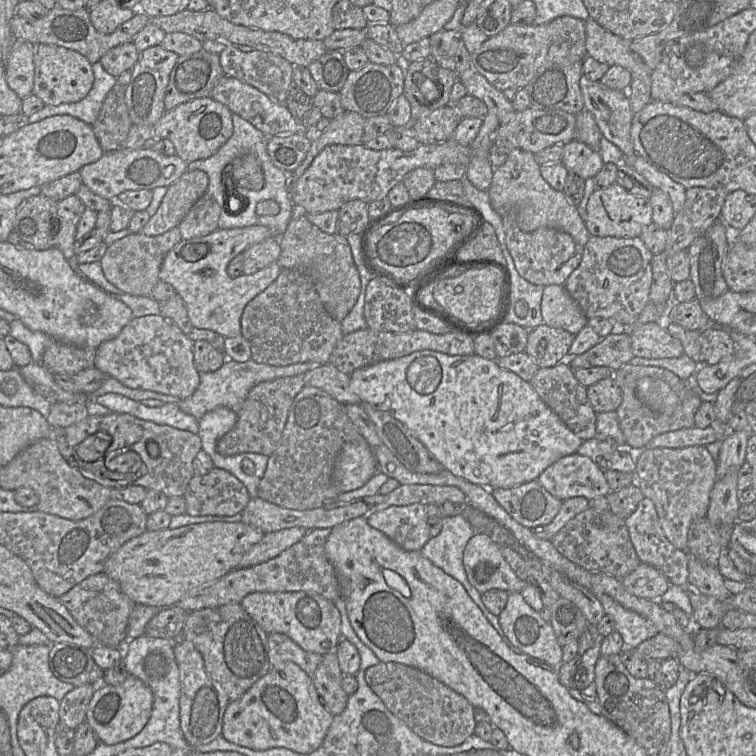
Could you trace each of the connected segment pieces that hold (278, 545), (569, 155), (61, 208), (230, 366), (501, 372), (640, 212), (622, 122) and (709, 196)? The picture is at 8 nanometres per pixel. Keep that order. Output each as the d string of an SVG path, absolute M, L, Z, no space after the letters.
M301 527L282 529L265 534L242 558L237 568L248 568L267 562L300 541L308 532Z
M574 139L563 146L562 163L583 180L594 178L604 165L598 150Z
M76 194L58 201L59 233L55 246L63 253L67 260L75 257L74 242L76 240L76 229L85 209L86 206Z
M226 359L224 364L214 372L200 373L200 381L197 389L187 399L176 403L185 413L194 416L197 420L204 414L218 407L226 407L233 410L237 415L241 410L249 391L257 384L272 381L278 378L303 375L306 371L317 366L311 363L297 363L287 366L271 366L259 364L252 359L247 362L236 362Z
M415 351L355 370L350 388L360 399L403 423L427 450L455 476L485 487L511 488L533 480L560 458L577 453L583 440L543 402L528 381L477 354L448 355Z
M616 183L597 188L588 199L586 212L584 223L591 236L637 238L653 222L649 199L628 193Z
M584 75L579 84L584 110L592 114L602 136L617 146L624 156L634 155L630 134L634 113L626 93L628 90L610 89Z
M722 188L686 189L686 200L668 232L666 257L687 249L718 220L727 196Z

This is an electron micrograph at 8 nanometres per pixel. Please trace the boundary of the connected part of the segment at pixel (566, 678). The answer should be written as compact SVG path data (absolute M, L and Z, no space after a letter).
M597 640L583 655L560 664L559 682L567 689L585 689L595 679L595 665L600 656L600 640Z

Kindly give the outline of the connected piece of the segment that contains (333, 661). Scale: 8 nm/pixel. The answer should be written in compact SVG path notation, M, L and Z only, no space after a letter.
M335 651L322 657L312 677L322 704L333 716L345 709L349 697L342 688L342 677Z

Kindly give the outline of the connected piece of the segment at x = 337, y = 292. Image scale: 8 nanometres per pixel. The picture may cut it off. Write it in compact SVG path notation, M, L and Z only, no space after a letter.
M294 205L286 230L279 237L280 256L275 262L283 269L306 273L313 281L320 300L329 315L341 323L356 304L361 292L361 279L346 236L328 234L308 220L308 214Z

